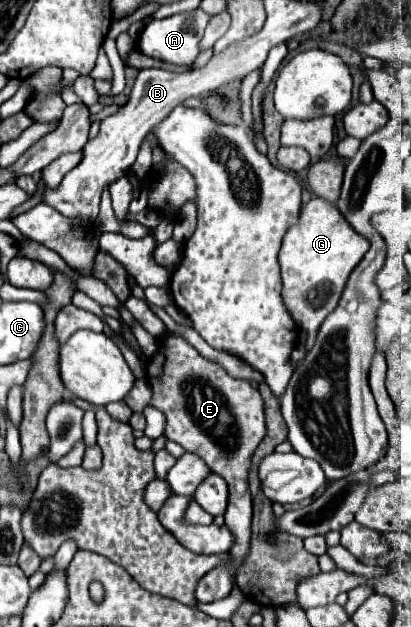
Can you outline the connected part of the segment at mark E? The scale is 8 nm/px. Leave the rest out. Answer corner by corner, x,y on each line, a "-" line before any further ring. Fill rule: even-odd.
173,333
159,343
157,353
149,359
147,377
153,389
151,405
161,409
167,417
167,439
203,457
209,469
221,475
229,485
225,527
233,533
235,541
227,551
227,563
211,569
197,585
197,601
211,603
231,593
237,571
249,555
253,505
247,475
253,451
265,437
265,405
259,391
253,389
249,381
229,377
217,363
201,357
185,339

